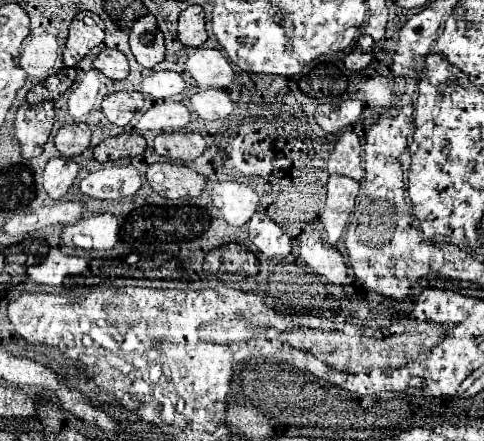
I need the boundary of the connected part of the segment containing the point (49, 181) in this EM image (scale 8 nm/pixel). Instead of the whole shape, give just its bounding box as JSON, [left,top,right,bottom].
[44,159,78,199]

